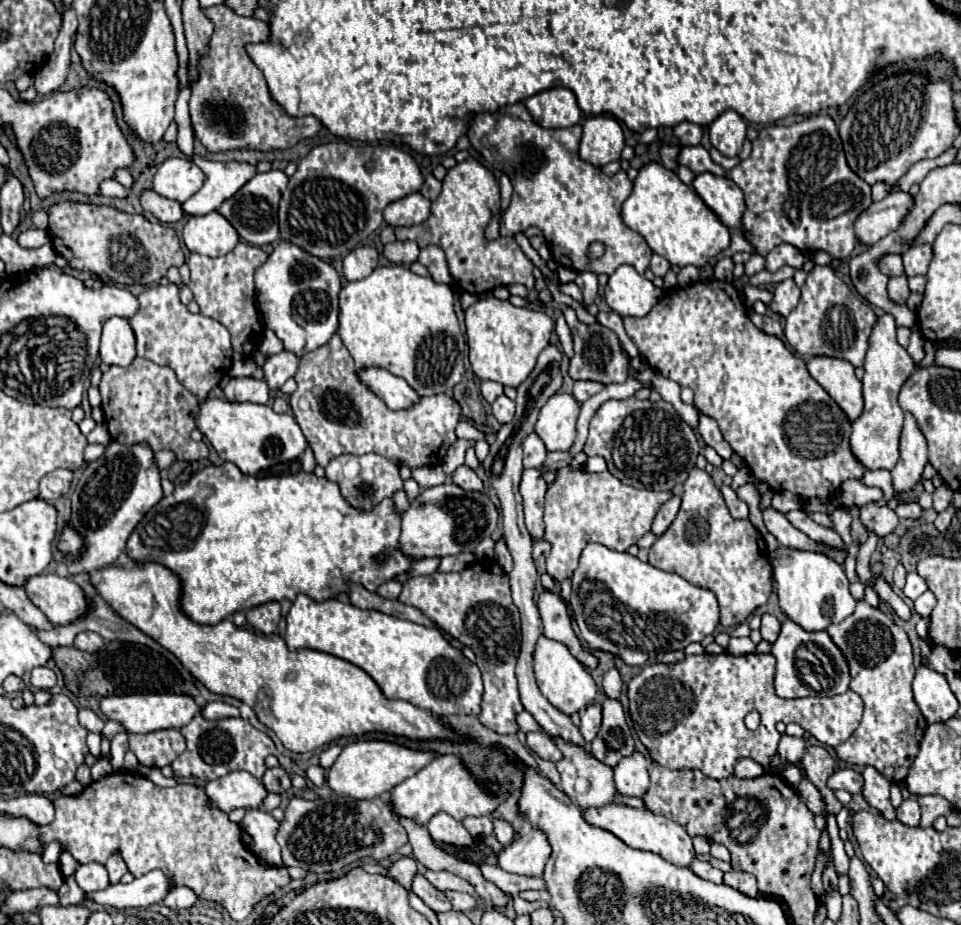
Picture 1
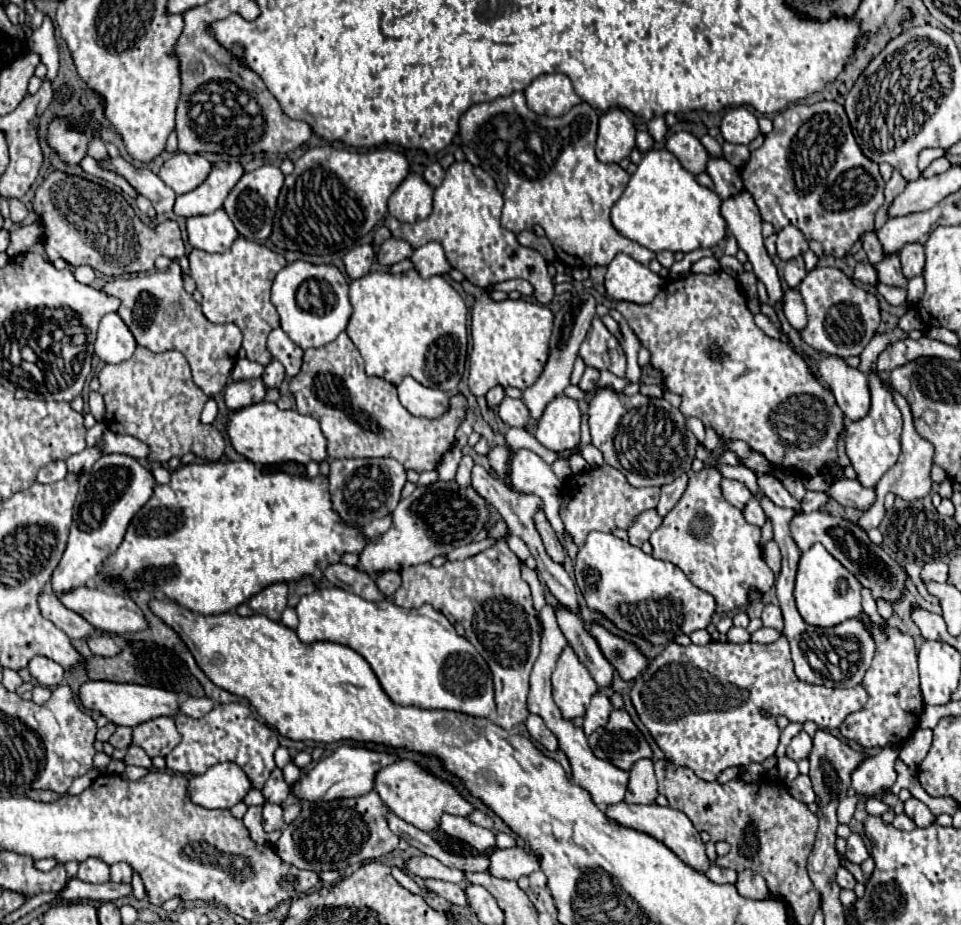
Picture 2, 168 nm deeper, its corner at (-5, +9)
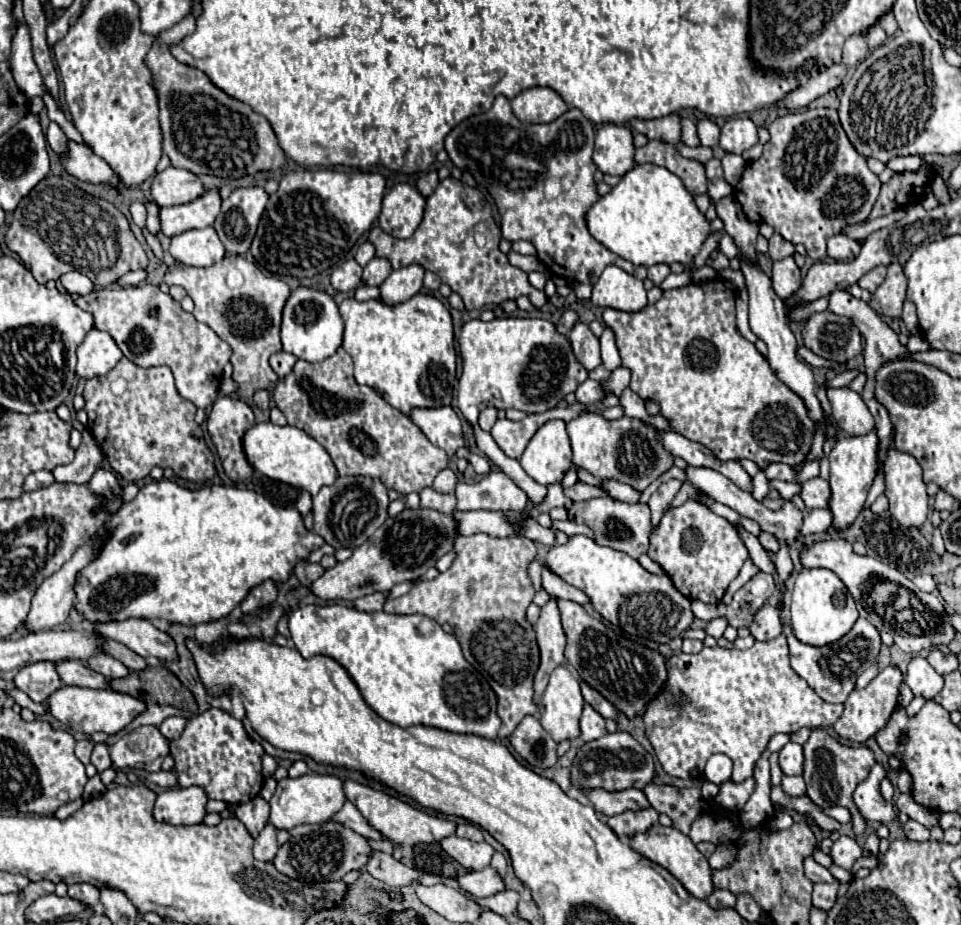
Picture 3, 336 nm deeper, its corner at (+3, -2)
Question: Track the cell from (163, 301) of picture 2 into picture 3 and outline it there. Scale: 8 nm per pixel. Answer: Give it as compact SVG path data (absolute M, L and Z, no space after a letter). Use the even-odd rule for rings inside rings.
M141 285L141 287L97 289L97 291L91 291L89 295L77 297L75 303L81 309L85 309L85 311L89 311L93 315L95 327L99 331L107 331L115 339L115 343L119 345L123 355L127 359L131 359L133 363L137 363L141 367L155 367L155 365L171 367L171 371L175 375L177 391L179 391L181 397L189 399L191 403L195 403L201 409L207 409L219 397L219 385L221 385L221 377L223 377L223 367L225 367L225 363L229 363L231 347L223 339L219 339L207 325L199 323L191 313L183 311L181 305L171 295L163 293L159 287Z

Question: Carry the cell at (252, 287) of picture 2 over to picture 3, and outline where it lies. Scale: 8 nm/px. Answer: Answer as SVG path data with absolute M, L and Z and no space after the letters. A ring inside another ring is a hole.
M227 253L219 263L205 269L177 263L165 273L165 283L185 287L187 295L195 303L195 319L209 325L223 341L231 345L233 379L239 383L237 393L241 397L249 399L257 389L267 389L279 381L267 359L271 353L281 351L281 309L291 293L281 277L261 269L255 263L249 263L241 255Z

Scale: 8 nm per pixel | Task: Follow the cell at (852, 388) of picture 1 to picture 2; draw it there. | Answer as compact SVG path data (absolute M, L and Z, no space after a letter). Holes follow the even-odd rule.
M825 356L819 362L819 376L833 392L845 418L861 420L871 408L869 382L863 372L847 366L837 356Z

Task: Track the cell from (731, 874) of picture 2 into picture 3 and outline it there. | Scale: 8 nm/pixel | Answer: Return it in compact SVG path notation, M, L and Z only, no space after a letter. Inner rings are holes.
M715 889L709 897L707 897L707 903L715 909L719 907L733 907L735 905L735 895L727 889Z

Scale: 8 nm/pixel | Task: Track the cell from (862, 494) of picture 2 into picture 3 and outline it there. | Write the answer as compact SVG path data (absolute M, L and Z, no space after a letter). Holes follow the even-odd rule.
M815 477L815 479L809 479L807 483L801 485L801 499L805 501L805 505L809 509L827 509L829 507L829 501L831 501L831 487L829 487L829 481L821 479L821 477Z

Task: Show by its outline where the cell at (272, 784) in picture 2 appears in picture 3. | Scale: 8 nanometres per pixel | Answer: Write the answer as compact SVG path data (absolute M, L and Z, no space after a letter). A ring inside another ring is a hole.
M257 795L255 799L251 799L251 803L235 807L235 815L247 827L247 831L255 837L269 821L269 803L261 795Z

